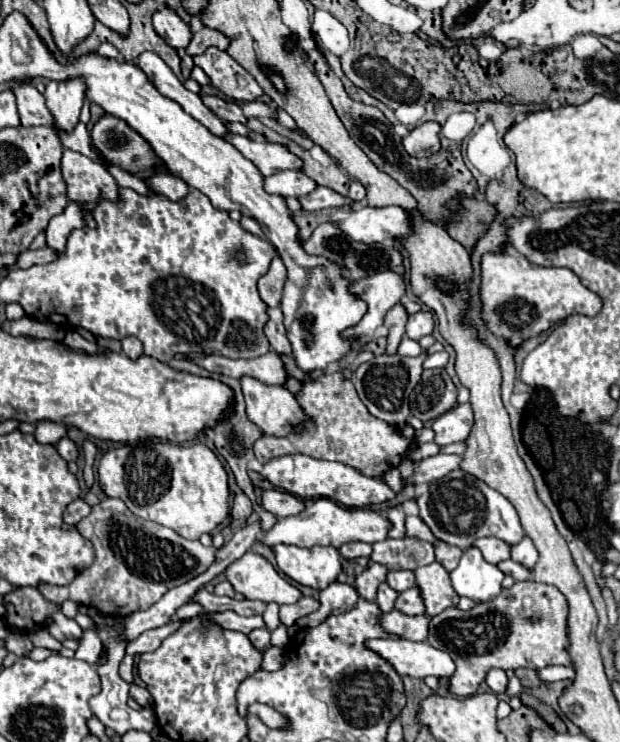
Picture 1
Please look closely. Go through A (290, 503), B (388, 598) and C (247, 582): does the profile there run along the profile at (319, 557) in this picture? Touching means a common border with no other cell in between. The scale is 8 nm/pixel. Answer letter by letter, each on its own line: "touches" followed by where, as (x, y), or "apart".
A: apart
B: apart
C: touches (282, 573)

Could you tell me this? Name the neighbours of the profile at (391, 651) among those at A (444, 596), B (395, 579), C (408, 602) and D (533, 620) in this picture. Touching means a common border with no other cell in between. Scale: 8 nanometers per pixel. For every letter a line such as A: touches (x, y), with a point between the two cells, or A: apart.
A: apart
B: apart
C: apart
D: touches (447, 653)

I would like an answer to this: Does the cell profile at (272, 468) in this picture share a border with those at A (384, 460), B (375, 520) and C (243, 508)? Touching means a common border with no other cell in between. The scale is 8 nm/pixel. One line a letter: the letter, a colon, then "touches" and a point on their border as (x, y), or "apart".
A: touches (324, 460)
B: touches (340, 503)
C: apart

